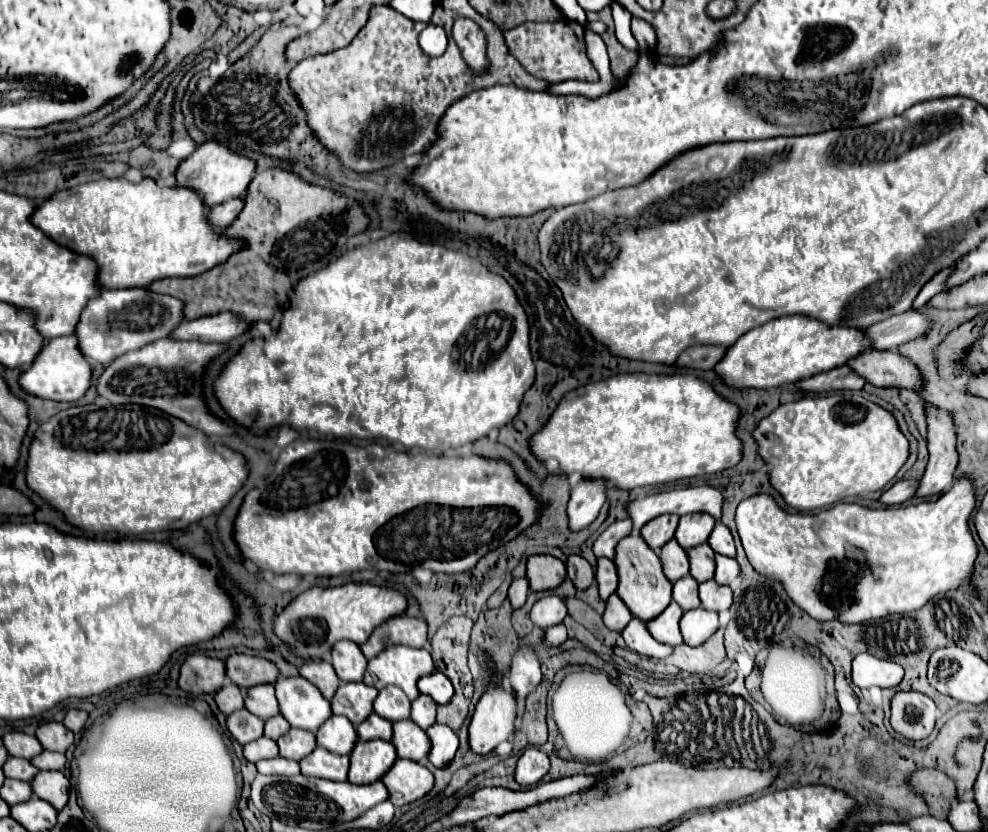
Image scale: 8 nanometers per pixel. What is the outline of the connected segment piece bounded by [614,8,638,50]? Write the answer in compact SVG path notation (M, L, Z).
M616 8L616 10L614 10L614 20L616 20L616 34L618 34L618 40L620 40L626 48L636 50L638 44L636 44L632 32L630 32L630 18L632 18L632 16L630 16L630 12L628 12L626 8Z

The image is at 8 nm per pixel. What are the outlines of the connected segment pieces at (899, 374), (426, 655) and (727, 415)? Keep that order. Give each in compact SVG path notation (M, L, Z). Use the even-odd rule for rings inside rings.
M864 352L854 358L850 366L874 386L908 388L922 396L918 368L914 368L914 364L910 364L904 356L898 356L898 352Z
M390 646L368 662L364 682L376 690L398 686L410 700L418 698L416 682L434 672L434 662L428 650L410 646Z
M626 372L612 378L590 382L568 392L558 404L548 424L532 438L532 450L540 460L556 458L564 474L574 470L582 476L602 476L614 480L618 488L664 484L692 476L714 474L736 466L742 460L742 440L736 436L742 410L722 398L710 382L692 374L644 374Z

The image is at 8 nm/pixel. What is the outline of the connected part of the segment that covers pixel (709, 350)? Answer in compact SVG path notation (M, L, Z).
M696 344L694 348L686 348L676 364L678 366L688 366L688 368L700 368L708 370L716 366L716 360L722 360L726 352L726 346L708 346L708 344Z

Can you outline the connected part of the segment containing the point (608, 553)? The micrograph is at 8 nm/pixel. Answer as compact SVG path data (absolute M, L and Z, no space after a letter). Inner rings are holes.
M618 520L618 522L614 522L614 524L610 524L598 538L596 538L596 542L594 542L594 554L600 558L600 556L604 556L604 558L614 558L614 554L616 554L616 546L618 546L618 542L622 540L622 538L626 538L626 536L630 536L632 534L632 520Z

